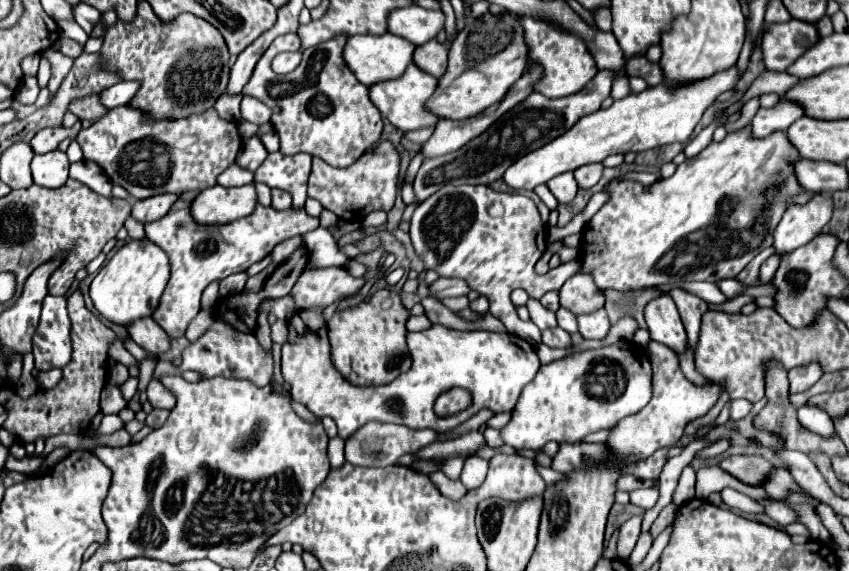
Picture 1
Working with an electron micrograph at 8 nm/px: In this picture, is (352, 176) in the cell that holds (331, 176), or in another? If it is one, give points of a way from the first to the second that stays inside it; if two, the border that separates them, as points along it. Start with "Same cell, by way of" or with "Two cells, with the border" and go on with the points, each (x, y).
Same cell, by way of (341, 176)

